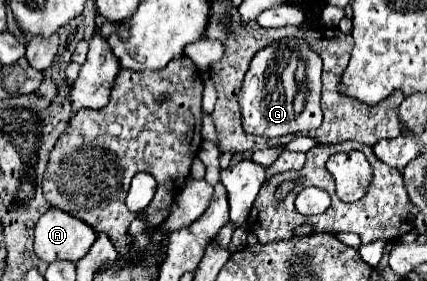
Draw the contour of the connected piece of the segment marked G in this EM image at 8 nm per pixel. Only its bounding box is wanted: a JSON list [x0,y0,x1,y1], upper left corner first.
[239,39,323,137]

